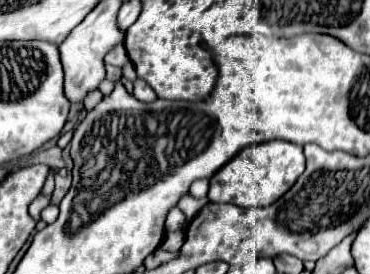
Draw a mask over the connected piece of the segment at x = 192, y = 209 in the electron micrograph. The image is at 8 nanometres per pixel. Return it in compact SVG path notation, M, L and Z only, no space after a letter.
M185 194L181 200L179 200L179 204L177 204L177 208L187 216L187 220L191 220L203 206L207 204L207 198L201 198L201 200L195 200L193 196L189 196L189 194Z

